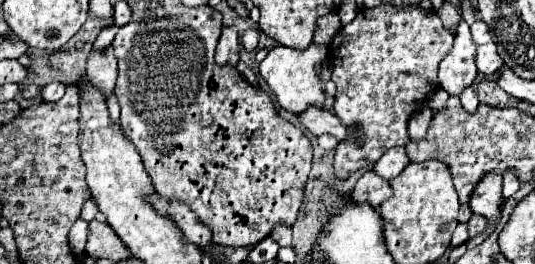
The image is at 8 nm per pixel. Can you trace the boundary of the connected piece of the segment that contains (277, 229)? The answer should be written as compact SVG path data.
M276 224L270 236L280 245L280 247L292 246L291 227L285 224Z

